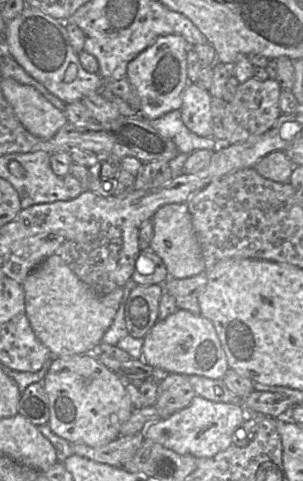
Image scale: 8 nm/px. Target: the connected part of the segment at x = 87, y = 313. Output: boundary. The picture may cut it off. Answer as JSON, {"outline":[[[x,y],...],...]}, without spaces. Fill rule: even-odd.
{"outline":[[[57,255],[46,258],[28,274],[22,283],[25,311],[38,340],[53,356],[93,354],[111,326],[121,298],[123,287],[108,294],[100,294],[82,282],[71,268]]]}

